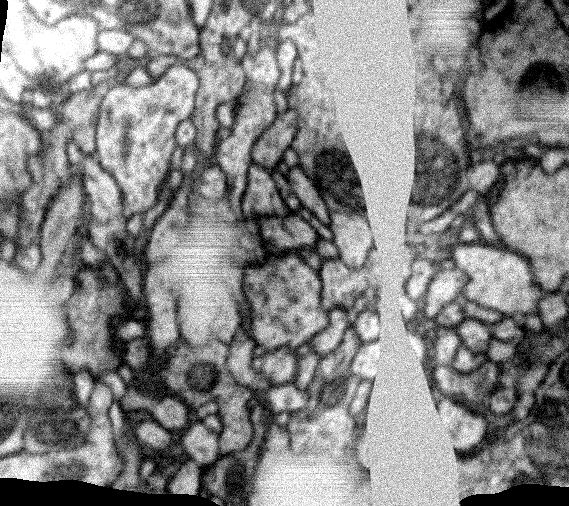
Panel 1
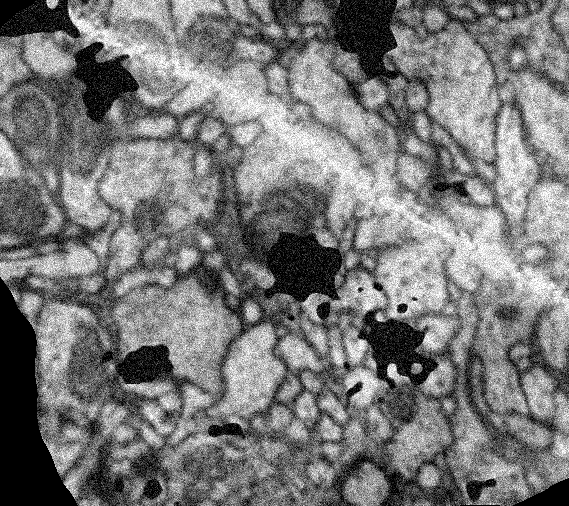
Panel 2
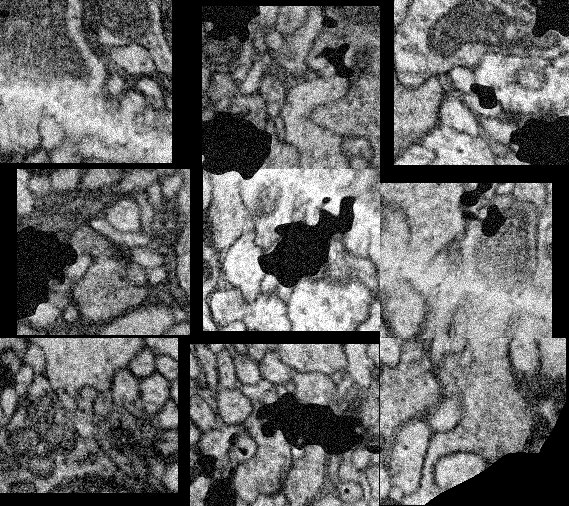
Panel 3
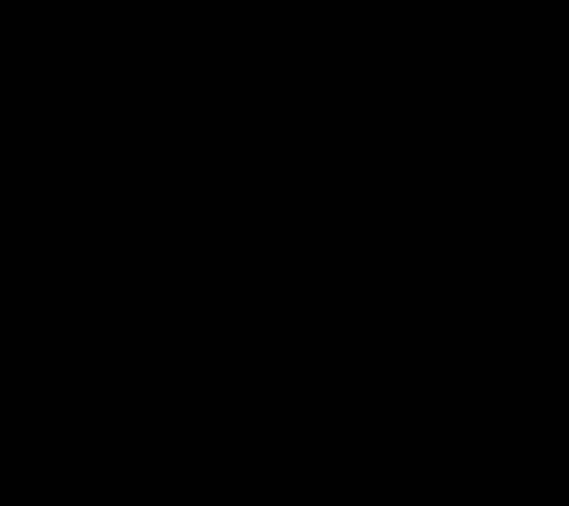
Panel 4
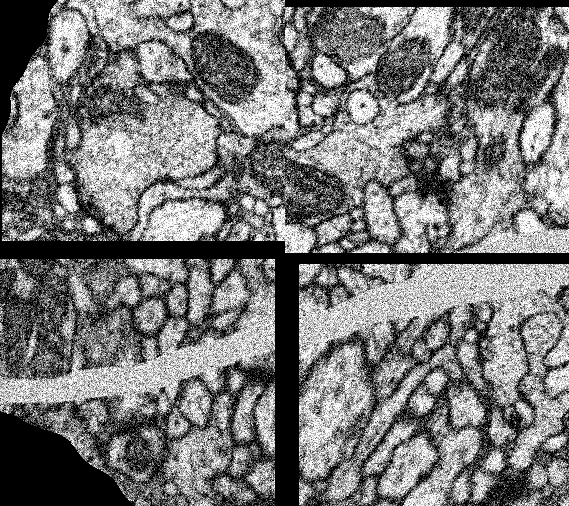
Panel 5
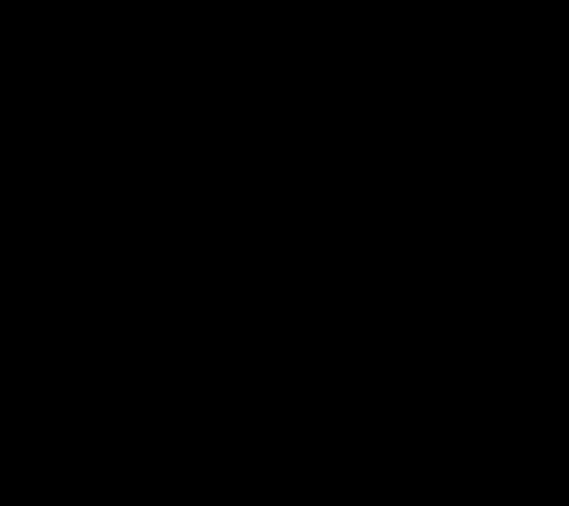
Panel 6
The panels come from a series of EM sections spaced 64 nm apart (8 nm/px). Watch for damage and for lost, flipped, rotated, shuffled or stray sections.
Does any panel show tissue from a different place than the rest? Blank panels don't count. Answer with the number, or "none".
none

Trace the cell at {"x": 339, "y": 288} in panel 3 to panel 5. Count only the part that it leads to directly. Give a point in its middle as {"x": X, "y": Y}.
{"x": 325, "y": 423}

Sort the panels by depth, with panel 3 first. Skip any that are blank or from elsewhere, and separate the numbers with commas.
3, 2, 1, 5

